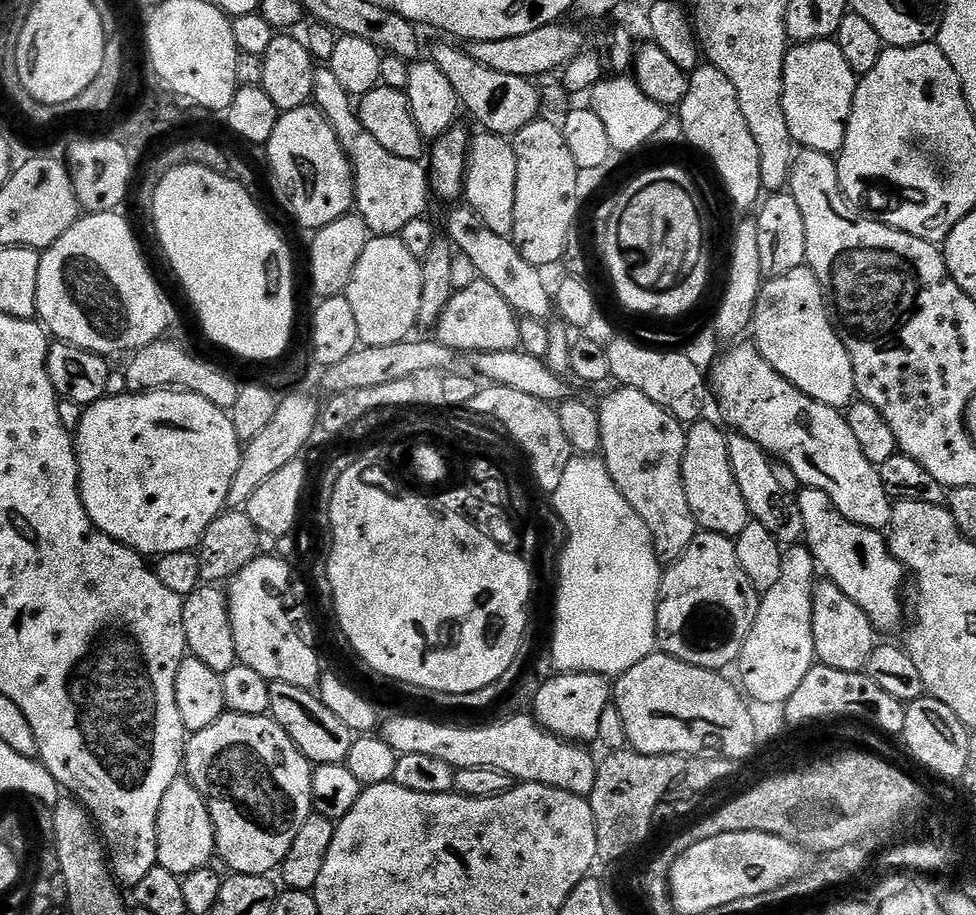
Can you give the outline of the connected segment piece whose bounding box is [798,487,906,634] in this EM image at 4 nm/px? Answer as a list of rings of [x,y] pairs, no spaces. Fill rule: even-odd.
[[[801,487],[798,493],[798,503],[800,509],[802,510],[802,518],[804,519],[804,534],[803,539],[806,541],[806,547],[809,552],[812,553],[813,558],[816,560],[817,565],[822,569],[823,575],[836,583],[842,590],[842,594],[846,594],[846,598],[850,598],[858,607],[867,614],[870,618],[870,622],[875,626],[877,633],[884,634],[884,632],[892,632],[896,627],[900,624],[900,619],[905,619],[906,616],[906,604],[903,604],[900,601],[900,591],[903,590],[904,584],[906,588],[906,569],[902,565],[900,565],[895,558],[892,556],[892,551],[888,548],[888,541],[885,539],[883,535],[877,529],[867,528],[866,526],[858,526],[857,524],[851,524],[849,520],[847,520],[844,515],[840,513],[832,505],[832,499],[830,498],[830,494],[822,494],[822,490],[818,490],[817,488],[806,488]]]

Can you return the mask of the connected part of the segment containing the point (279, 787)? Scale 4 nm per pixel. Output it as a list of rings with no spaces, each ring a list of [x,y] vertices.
[[[225,711],[223,716],[218,718],[218,722],[214,722],[214,726],[206,726],[206,730],[198,730],[191,733],[188,738],[187,745],[184,750],[184,767],[186,778],[193,786],[204,795],[204,799],[208,801],[208,809],[210,810],[210,818],[212,825],[216,831],[216,850],[219,859],[224,859],[226,863],[232,867],[233,873],[242,876],[268,876],[275,873],[279,869],[280,864],[286,858],[286,854],[290,850],[290,846],[294,843],[294,837],[298,835],[298,829],[302,827],[302,822],[306,822],[306,818],[314,815],[312,811],[312,770],[313,763],[307,760],[298,750],[298,746],[290,738],[290,734],[286,734],[286,730],[282,730],[282,726],[271,715],[255,716],[254,714],[238,714],[237,712]]]

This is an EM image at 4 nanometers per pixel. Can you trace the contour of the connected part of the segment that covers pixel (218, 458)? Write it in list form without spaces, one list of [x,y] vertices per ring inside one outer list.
[[[161,390],[159,392],[138,392],[121,396],[107,396],[104,399],[87,405],[74,433],[76,461],[80,467],[80,497],[86,506],[86,514],[92,520],[92,526],[105,532],[109,538],[125,544],[133,552],[145,558],[159,558],[166,554],[191,552],[199,549],[200,539],[206,534],[210,522],[225,511],[230,482],[234,482],[234,474],[238,474],[242,442],[232,425],[232,417],[224,412],[208,396],[200,396],[187,390]]]

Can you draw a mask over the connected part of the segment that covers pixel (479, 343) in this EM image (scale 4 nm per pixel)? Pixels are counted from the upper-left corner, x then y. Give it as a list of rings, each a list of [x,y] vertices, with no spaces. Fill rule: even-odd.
[[[478,278],[452,295],[436,324],[434,336],[442,346],[452,348],[458,354],[517,350],[520,348],[520,320],[510,302],[506,302],[506,298],[502,298],[502,294],[498,294],[490,282]]]

